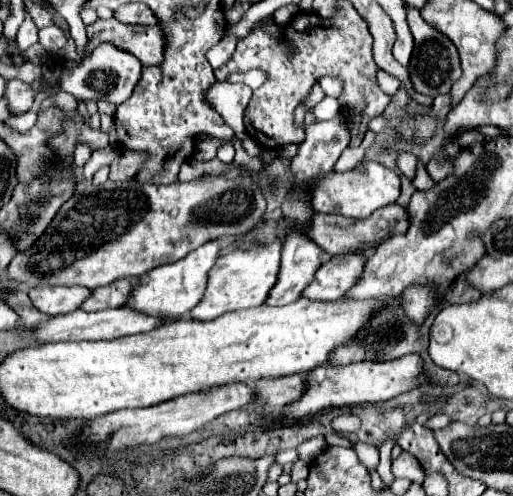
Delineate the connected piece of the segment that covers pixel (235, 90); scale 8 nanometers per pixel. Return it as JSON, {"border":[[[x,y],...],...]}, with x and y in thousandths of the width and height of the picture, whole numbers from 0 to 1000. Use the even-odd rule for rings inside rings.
{"border":[[[419,165],[400,198],[404,206],[435,234],[435,242],[454,258],[458,278],[478,282],[481,262],[474,250],[474,230],[481,218],[481,206],[489,198],[489,177],[478,169],[446,169],[446,165]]]}

